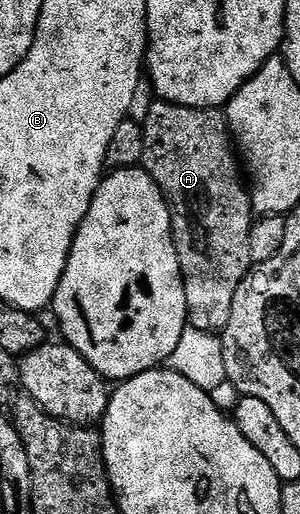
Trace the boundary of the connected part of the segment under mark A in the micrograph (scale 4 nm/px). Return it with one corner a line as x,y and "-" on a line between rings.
158,99
146,120
141,122
141,127
144,135
141,168
158,184
170,204
170,222
174,228
174,246
184,283
189,328
221,334
228,327
228,318
232,316
232,299
252,268
248,255
248,231
252,231
252,223
256,219
254,206
250,204
250,191
240,172
240,161
232,144
230,127
226,124
225,112
193,109

